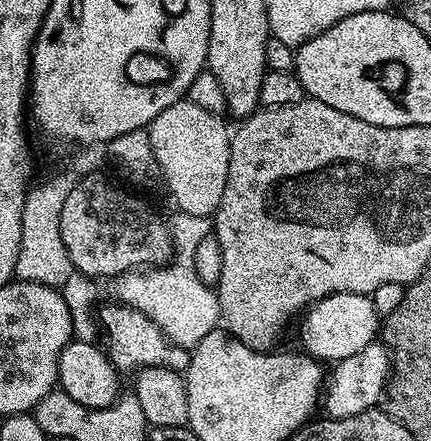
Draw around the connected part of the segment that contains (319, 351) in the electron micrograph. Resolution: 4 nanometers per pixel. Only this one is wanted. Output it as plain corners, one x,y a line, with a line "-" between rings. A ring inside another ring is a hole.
331,294
308,307
303,318
303,349
313,358
328,364
338,363
346,356
354,356
354,352
362,352
366,344
377,341
382,326
381,315
377,314
371,297
366,294

